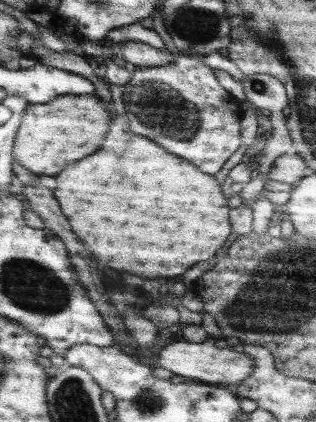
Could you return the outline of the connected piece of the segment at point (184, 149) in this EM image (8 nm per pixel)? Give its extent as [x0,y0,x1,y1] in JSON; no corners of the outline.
[122,54,242,175]

